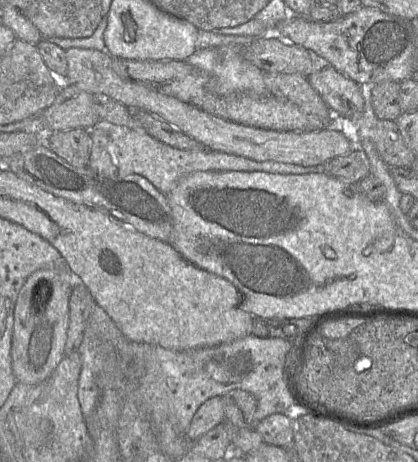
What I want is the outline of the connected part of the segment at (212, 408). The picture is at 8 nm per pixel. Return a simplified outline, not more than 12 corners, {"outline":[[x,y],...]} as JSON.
{"outline":[[222,397],[205,401],[186,438],[197,441],[224,422]]}

